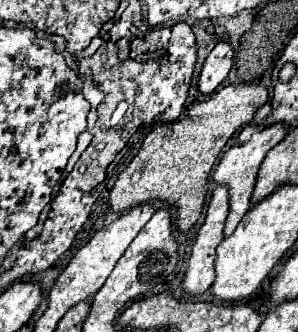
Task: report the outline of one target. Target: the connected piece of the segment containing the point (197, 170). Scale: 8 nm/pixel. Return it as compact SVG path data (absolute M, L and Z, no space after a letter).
M230 84L230 86L224 86L222 90L218 90L214 96L210 96L208 102L202 102L196 108L192 108L190 116L186 116L182 120L176 120L176 122L156 126L146 136L146 140L142 142L142 150L132 160L132 166L128 166L118 176L118 180L116 180L116 184L114 184L112 192L110 192L112 210L124 212L124 210L134 208L136 204L144 204L144 202L150 202L150 200L152 202L162 200L162 202L174 204L178 208L178 228L180 230L188 230L190 226L194 226L198 222L200 214L202 214L202 208L204 208L204 202L206 202L206 196L208 196L210 172L212 172L222 148L232 138L236 128L244 126L244 124L250 124L256 110L260 106L264 106L266 102L268 102L268 90L264 86L258 86L258 84Z

